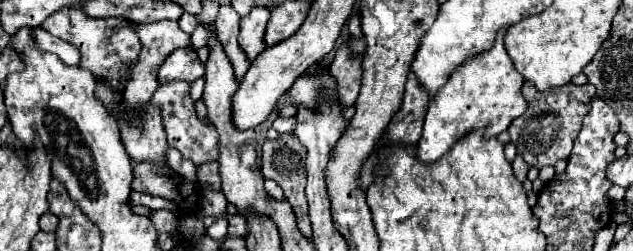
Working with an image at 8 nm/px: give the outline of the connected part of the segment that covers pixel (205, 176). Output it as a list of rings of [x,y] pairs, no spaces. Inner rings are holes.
[[[207,162],[197,166],[197,182],[211,186],[213,190],[221,190],[221,178],[217,174],[217,162]]]

